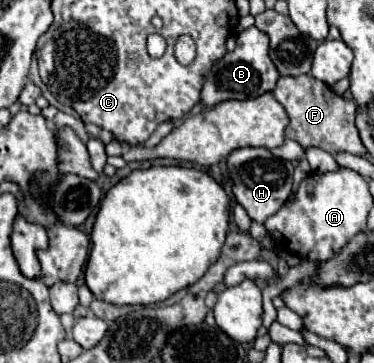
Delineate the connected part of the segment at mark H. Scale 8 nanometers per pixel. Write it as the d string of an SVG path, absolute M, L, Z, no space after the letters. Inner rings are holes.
M238 148L228 156L226 166L234 182L232 192L236 196L236 202L242 204L248 216L256 222L264 222L276 214L292 194L292 162L276 158L268 148Z

